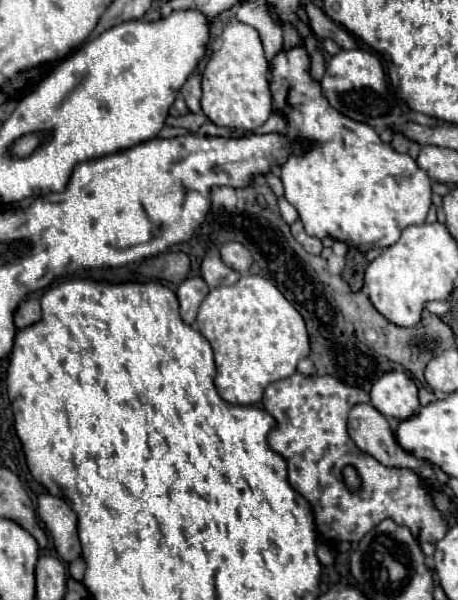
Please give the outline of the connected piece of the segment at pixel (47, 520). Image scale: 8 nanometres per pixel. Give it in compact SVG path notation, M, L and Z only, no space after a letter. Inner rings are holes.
M42 494L38 498L38 516L44 522L46 530L52 534L58 556L68 564L80 558L80 540L76 532L74 510L62 498Z

